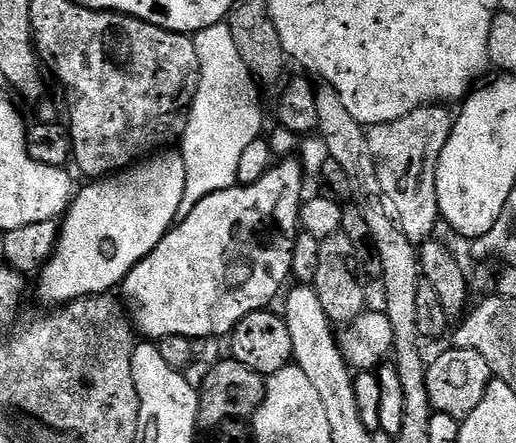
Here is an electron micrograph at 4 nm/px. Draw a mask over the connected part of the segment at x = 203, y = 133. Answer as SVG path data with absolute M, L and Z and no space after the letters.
M228 23L201 29L192 39L198 53L200 82L189 109L187 128L179 143L179 152L187 171L187 184L174 218L176 223L185 220L206 196L229 190L238 183L240 157L252 140L259 138L263 132L263 114L259 98L255 95L255 80L239 55Z

